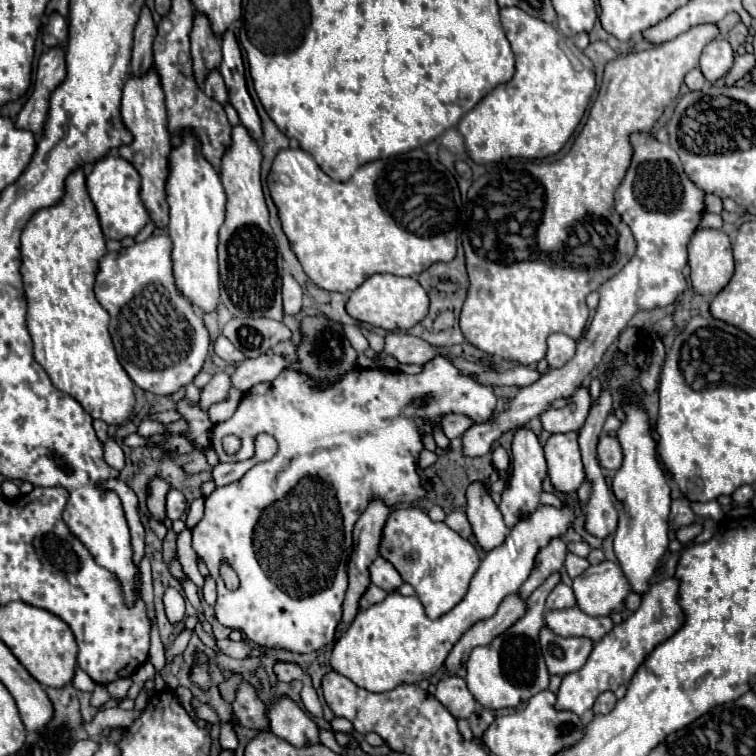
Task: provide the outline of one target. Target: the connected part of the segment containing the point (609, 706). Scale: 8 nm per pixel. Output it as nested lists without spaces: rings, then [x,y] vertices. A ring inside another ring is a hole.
[[[606,691],[606,693],[602,693],[602,695],[596,699],[592,711],[594,711],[596,715],[606,715],[606,713],[610,713],[610,711],[614,709],[614,705],[616,705],[614,693],[612,693],[612,691]]]

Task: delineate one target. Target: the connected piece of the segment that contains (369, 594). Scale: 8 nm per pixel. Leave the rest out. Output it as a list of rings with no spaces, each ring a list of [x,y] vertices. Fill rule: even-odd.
[[[370,585],[368,591],[366,591],[366,593],[362,595],[362,599],[360,599],[360,609],[368,609],[368,607],[380,603],[386,595],[388,595],[388,593],[386,593],[384,589],[380,589],[380,587],[376,587],[376,585]]]

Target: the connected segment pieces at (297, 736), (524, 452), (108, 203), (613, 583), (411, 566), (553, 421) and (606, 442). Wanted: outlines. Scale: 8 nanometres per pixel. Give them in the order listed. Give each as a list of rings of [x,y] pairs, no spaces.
[[[280,697],[268,711],[270,731],[292,743],[294,747],[306,747],[318,743],[318,727],[312,717],[300,709],[290,697]]]
[[[518,427],[514,431],[512,441],[512,481],[510,487],[504,489],[500,501],[500,513],[504,517],[506,527],[512,527],[520,517],[530,515],[538,505],[538,493],[542,491],[542,479],[546,477],[546,459],[544,447],[540,445],[536,433],[528,427]]]
[[[112,155],[98,159],[92,173],[86,177],[86,187],[98,211],[102,233],[108,239],[120,241],[124,237],[134,237],[148,223],[150,217],[140,201],[140,175],[126,159],[112,157]]]
[[[612,561],[592,565],[586,569],[584,575],[574,579],[574,595],[578,607],[594,617],[622,611],[628,593],[630,583],[622,567]]]
[[[398,507],[390,511],[390,517],[382,531],[380,555],[388,559],[402,579],[416,589],[426,615],[438,619],[446,615],[468,593],[472,575],[478,571],[480,559],[474,545],[462,539],[446,523],[434,523],[418,507]]]
[[[578,387],[568,399],[568,403],[560,409],[546,409],[542,417],[542,427],[550,433],[568,433],[568,431],[580,431],[584,425],[588,411],[592,407],[592,399],[586,387]]]
[[[604,433],[600,437],[600,443],[598,443],[598,461],[604,469],[620,469],[622,465],[622,447],[620,447],[620,441],[608,433]]]

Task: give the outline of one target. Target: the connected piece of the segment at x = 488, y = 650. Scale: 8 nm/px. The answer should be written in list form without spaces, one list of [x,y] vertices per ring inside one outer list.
[[[552,573],[530,597],[526,617],[516,621],[506,633],[498,635],[490,645],[476,647],[466,663],[466,683],[474,699],[486,709],[516,709],[532,695],[548,689],[548,669],[538,645],[538,631],[544,627],[544,601],[550,591],[560,583],[560,573]]]

